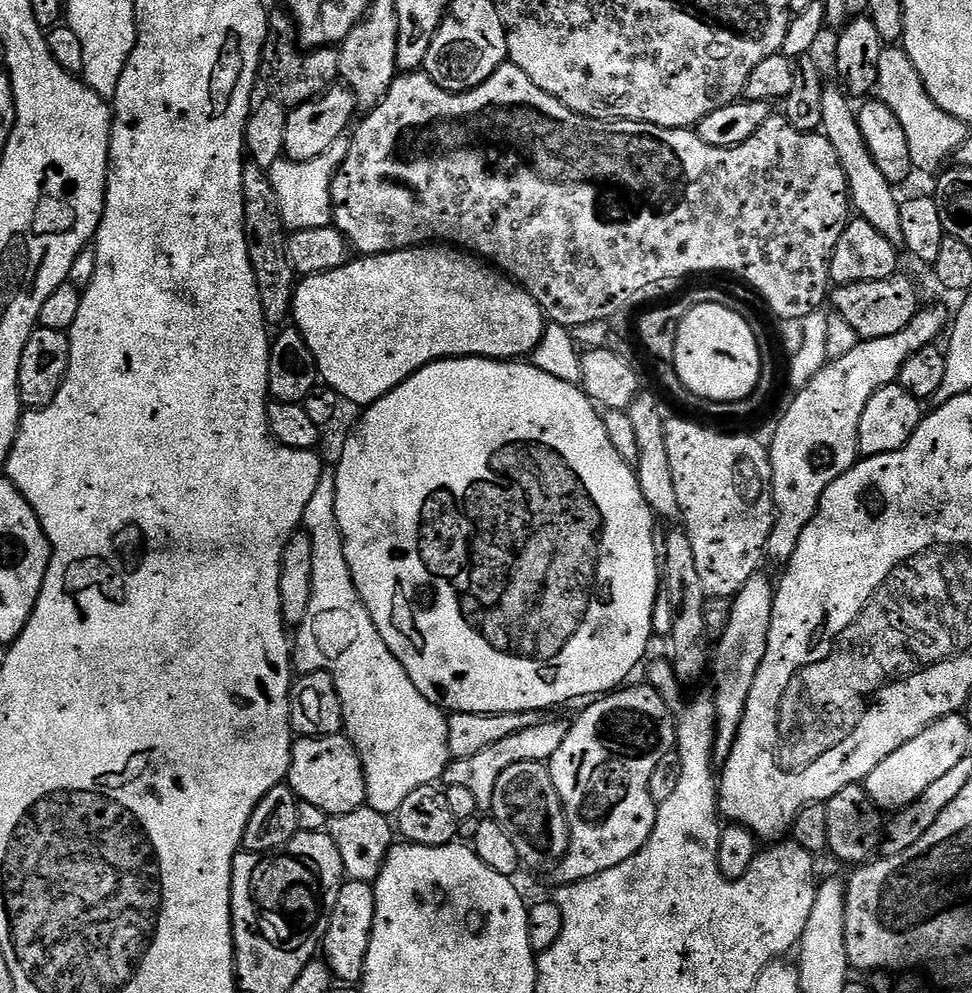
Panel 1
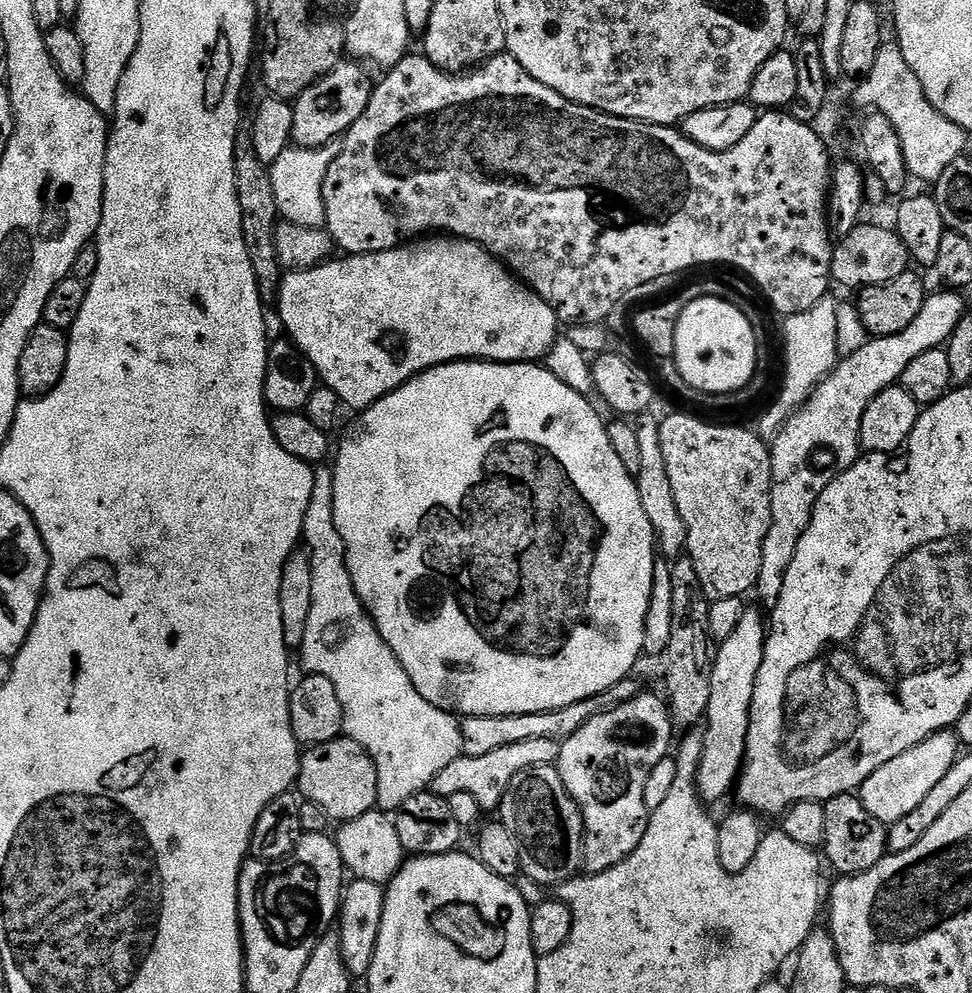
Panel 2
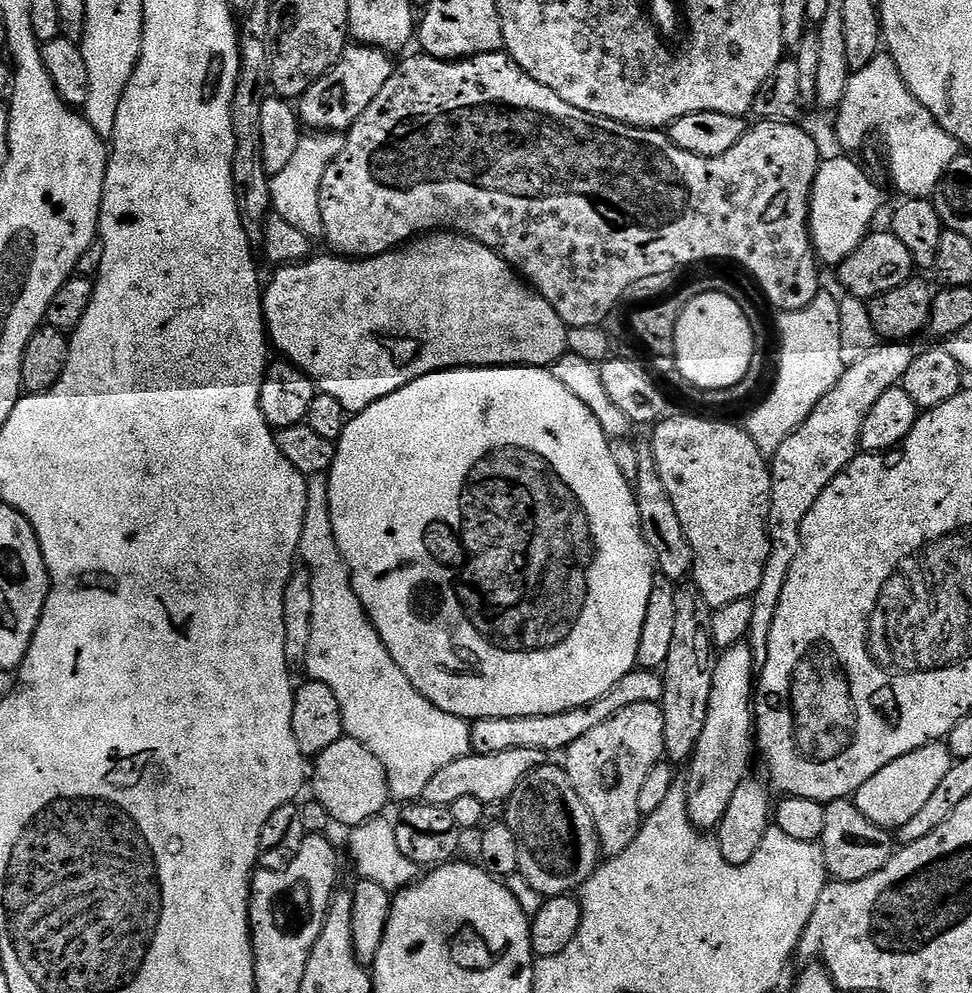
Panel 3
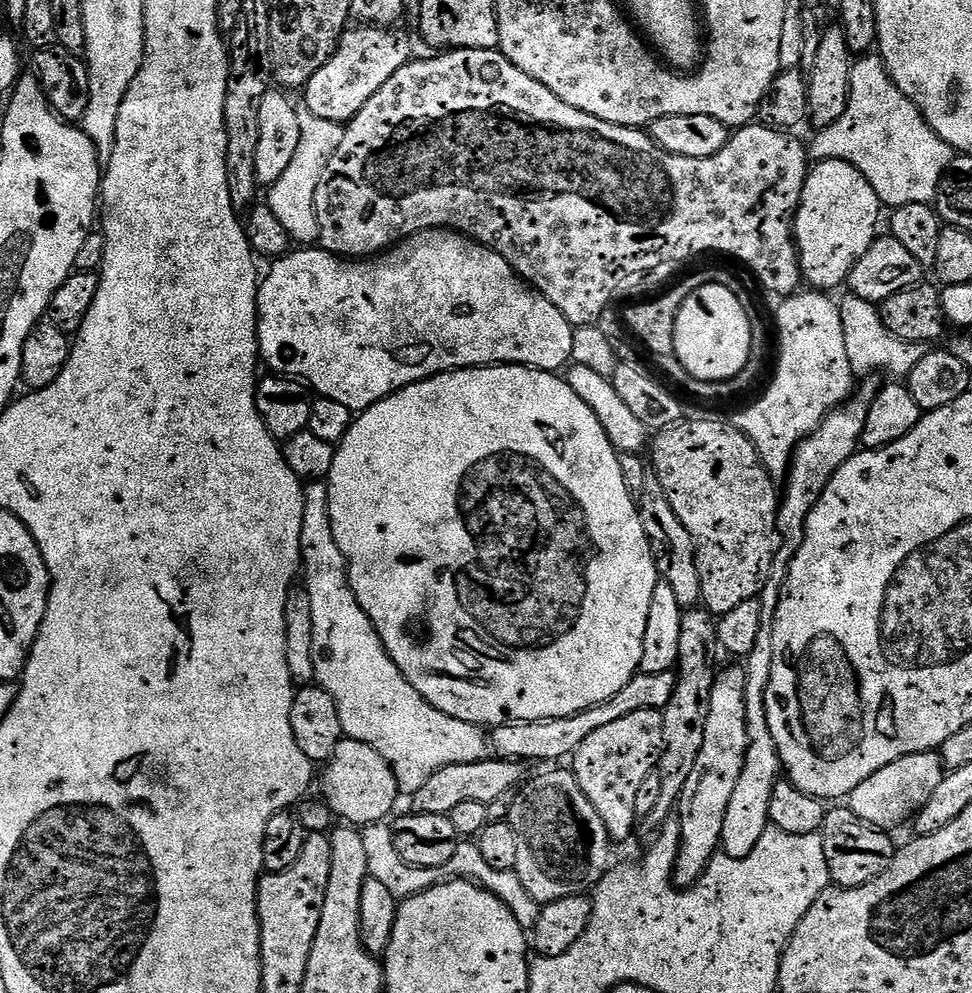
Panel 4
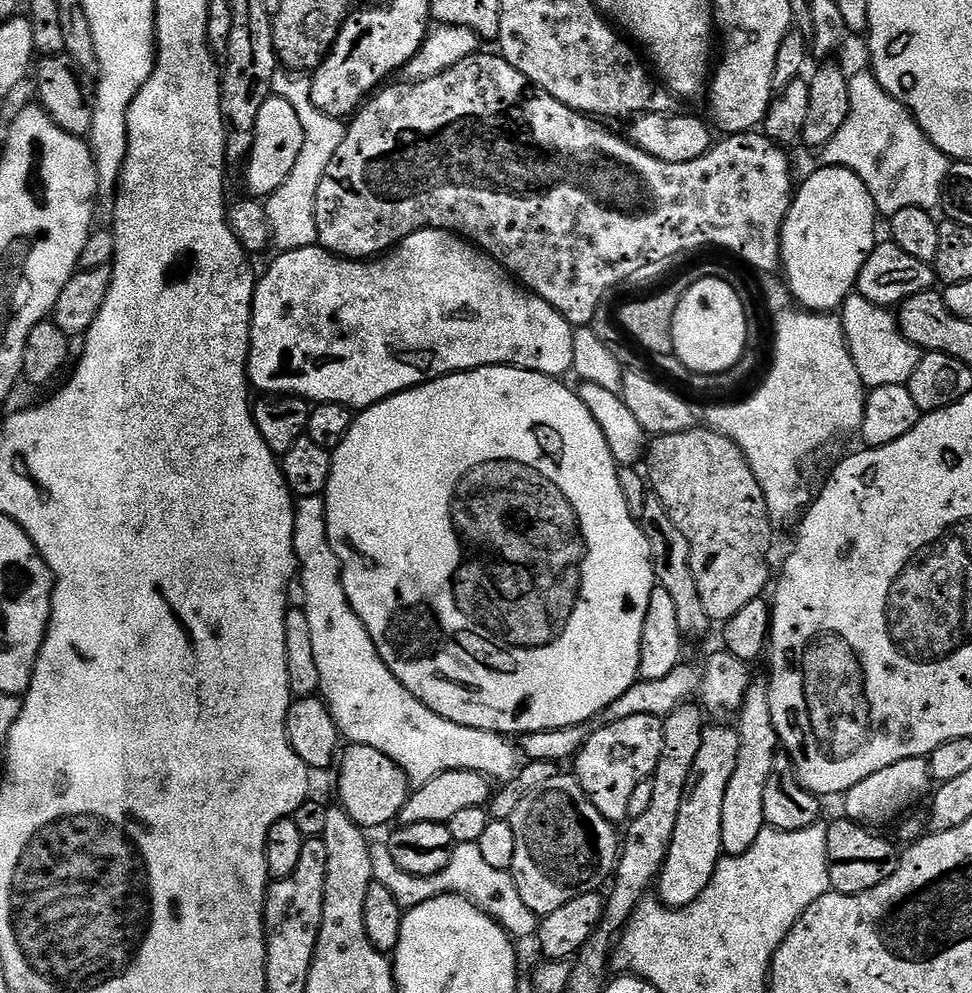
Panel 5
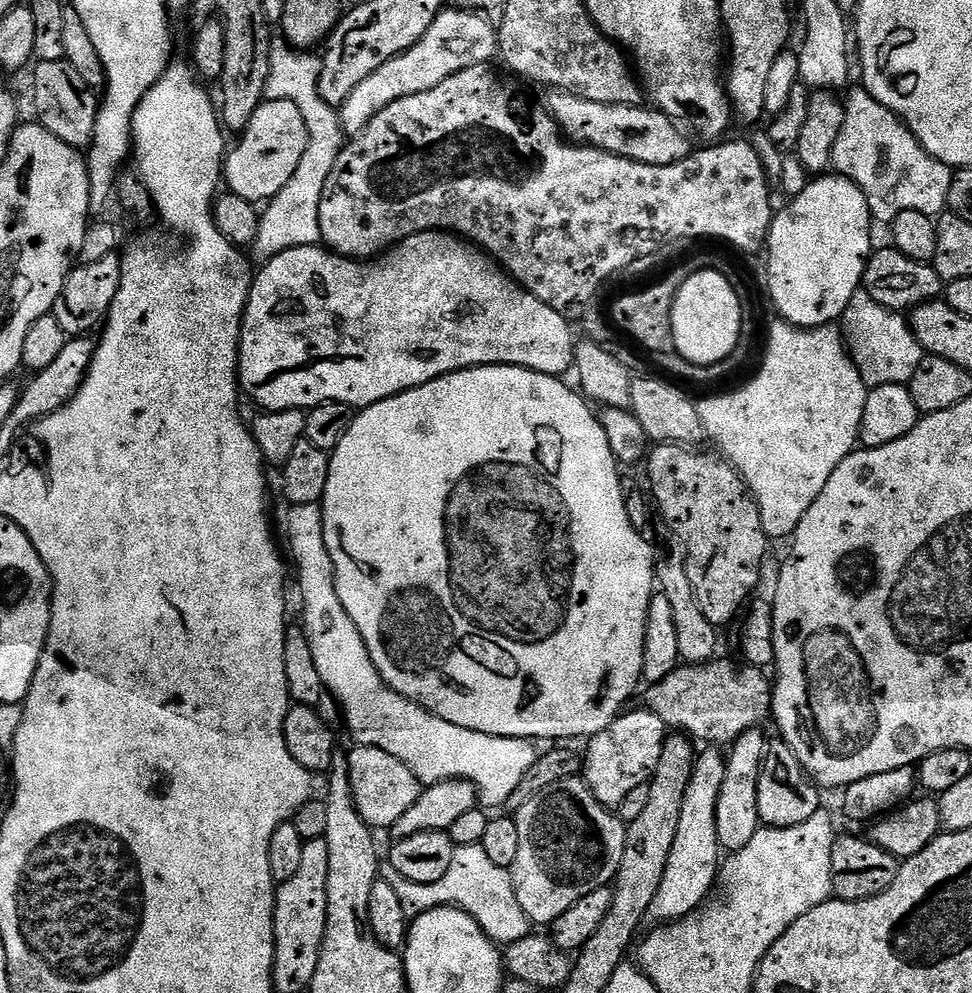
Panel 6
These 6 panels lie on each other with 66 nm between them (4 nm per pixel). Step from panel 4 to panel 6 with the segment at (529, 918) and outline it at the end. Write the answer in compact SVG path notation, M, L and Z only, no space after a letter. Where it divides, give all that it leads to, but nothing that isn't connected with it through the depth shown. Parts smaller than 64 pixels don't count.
M480 844L457 846L454 850L454 862L450 862L450 870L446 870L446 874L442 874L442 878L438 878L438 882L433 884L410 882L402 878L398 870L394 870L394 866L387 862L379 865L378 872L383 880L394 886L394 891L409 917L421 916L423 912L428 912L432 908L455 906L473 916L478 926L482 926L482 930L497 946L518 942L533 931L534 925L526 918L526 910L518 906L511 871L496 865Z

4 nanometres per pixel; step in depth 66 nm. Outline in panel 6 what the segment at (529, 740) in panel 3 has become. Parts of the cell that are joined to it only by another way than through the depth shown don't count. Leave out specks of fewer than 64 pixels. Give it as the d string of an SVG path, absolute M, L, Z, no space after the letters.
M722 656L710 660L707 664L689 664L676 667L656 684L648 684L644 700L647 711L654 713L669 729L679 730L687 734L693 741L701 742L708 746L730 746L747 729L757 727L766 718L771 717L773 683L766 676L764 668L742 664L742 667Z

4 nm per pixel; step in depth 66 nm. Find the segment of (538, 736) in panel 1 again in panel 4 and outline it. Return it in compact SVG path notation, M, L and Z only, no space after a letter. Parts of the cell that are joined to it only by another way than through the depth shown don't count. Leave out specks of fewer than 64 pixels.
M499 758L446 766L438 770L438 774L430 777L422 785L422 790L411 793L411 811L447 816L450 810L454 810L454 806L459 806L462 802L489 804L494 802L494 798L502 798L502 794L512 792L525 779L524 772L520 768L523 767L517 761Z

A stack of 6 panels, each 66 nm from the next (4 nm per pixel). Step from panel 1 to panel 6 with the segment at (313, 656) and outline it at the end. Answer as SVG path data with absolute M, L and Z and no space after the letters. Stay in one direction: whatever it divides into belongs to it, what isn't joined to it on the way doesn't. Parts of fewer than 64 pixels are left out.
M294 504L287 510L288 521L284 524L284 532L288 535L288 548L296 559L296 576L300 579L300 600L304 603L302 627L312 647L314 666L318 666L318 674L325 689L340 703L340 708L344 711L344 720L348 723L353 738L356 739L355 743L365 748L386 750L386 754L398 758L398 762L405 764L416 775L421 785L437 784L443 780L469 780L479 790L478 798L483 807L500 805L503 807L540 755L536 749L537 745L530 740L482 734L480 731L454 726L438 718L433 712L427 712L414 702L402 698L390 688L378 674L366 650L366 642L362 642L358 626L354 626L354 618L346 614L346 606L342 606L342 598L338 598L334 562L326 546L323 507L320 504Z

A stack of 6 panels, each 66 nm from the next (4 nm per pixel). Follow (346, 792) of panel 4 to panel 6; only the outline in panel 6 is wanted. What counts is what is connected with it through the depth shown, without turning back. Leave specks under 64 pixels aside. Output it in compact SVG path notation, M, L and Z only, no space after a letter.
M356 746L353 749L352 753L347 753L346 759L352 801L356 804L358 814L373 830L391 829L392 824L398 822L398 818L402 818L402 814L406 814L410 806L414 806L414 802L420 797L422 785L405 764L398 762L398 758L386 754L386 750L363 746Z

